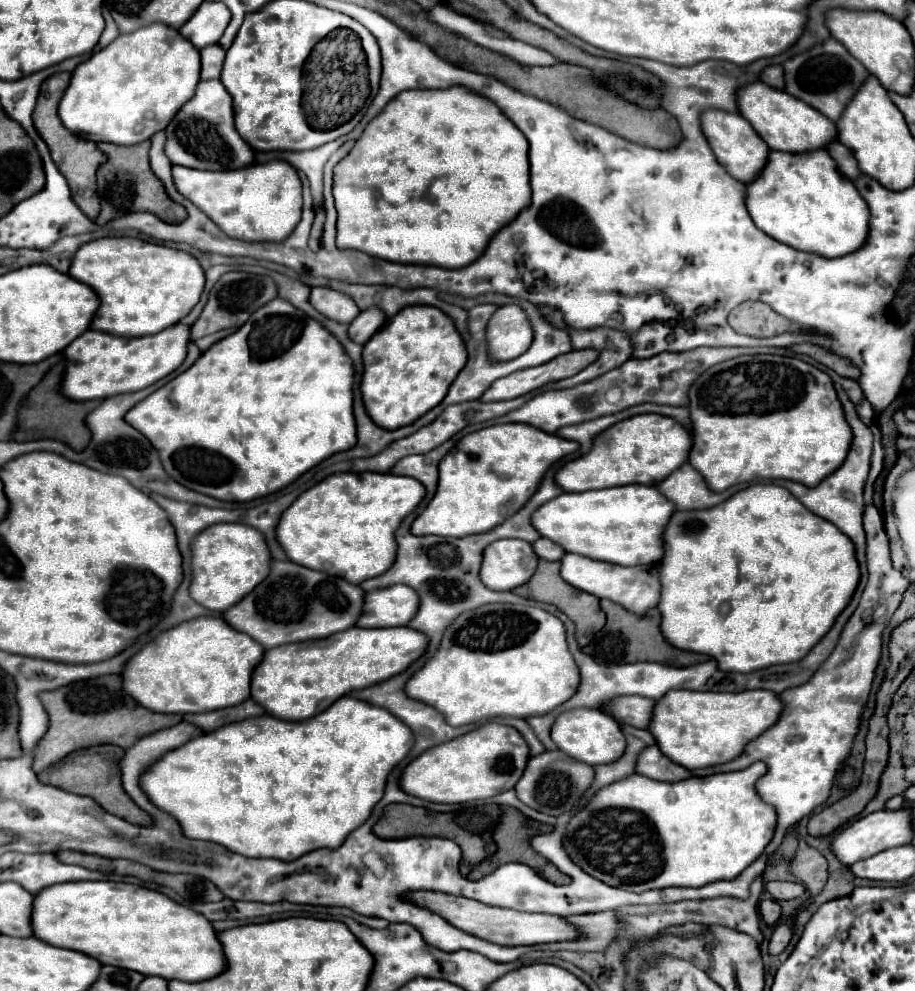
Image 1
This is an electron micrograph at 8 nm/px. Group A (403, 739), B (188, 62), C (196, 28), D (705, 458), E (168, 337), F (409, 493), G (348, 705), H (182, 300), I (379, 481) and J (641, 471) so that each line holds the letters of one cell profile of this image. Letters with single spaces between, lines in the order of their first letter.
A G
B
C
D
E
F I
H
J

